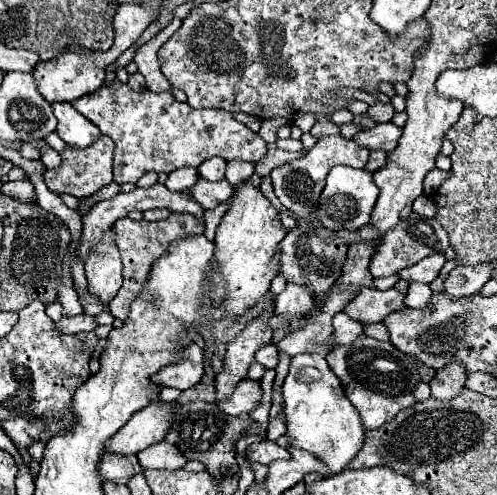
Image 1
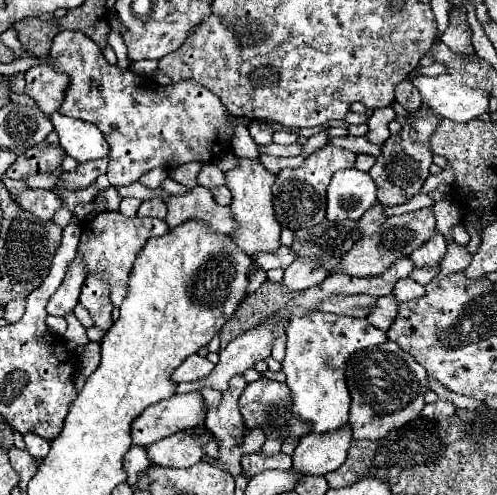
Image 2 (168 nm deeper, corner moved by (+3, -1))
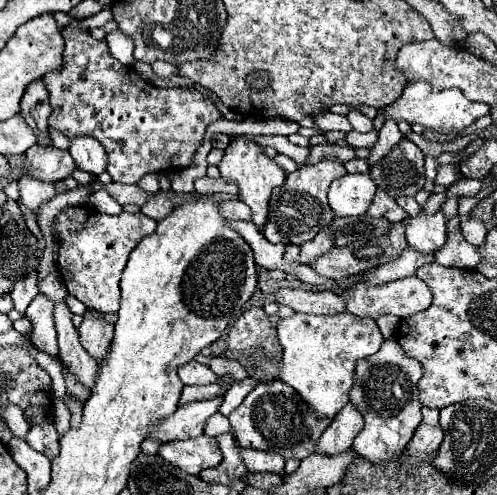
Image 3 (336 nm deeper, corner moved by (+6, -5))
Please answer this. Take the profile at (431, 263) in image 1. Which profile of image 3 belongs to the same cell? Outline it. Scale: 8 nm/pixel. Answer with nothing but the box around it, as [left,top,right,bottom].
[406,210,446,252]

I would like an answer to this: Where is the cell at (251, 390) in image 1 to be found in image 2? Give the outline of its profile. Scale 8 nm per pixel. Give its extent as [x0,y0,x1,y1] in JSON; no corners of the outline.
[239,378,307,440]

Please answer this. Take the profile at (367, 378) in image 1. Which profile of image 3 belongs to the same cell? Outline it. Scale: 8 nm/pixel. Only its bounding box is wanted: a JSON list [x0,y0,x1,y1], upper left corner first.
[350,338,422,464]

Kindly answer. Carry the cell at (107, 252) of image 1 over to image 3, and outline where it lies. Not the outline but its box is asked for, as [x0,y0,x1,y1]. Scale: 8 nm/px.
[78,310,114,360]

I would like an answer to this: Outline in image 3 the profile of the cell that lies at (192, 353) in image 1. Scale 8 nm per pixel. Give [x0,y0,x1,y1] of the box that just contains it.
[178,360,218,386]

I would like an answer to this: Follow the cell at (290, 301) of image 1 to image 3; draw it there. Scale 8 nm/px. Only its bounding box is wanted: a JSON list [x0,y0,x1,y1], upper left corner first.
[300,228,334,264]

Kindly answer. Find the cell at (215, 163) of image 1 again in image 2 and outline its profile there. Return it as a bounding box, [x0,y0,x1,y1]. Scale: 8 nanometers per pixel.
[197,162,225,188]

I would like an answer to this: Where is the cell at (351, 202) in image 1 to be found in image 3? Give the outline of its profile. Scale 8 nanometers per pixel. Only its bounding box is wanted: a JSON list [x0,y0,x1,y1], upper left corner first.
[328,174,376,216]

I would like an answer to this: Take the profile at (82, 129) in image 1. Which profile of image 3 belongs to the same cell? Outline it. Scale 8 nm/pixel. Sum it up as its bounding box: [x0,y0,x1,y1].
[70,138,108,176]

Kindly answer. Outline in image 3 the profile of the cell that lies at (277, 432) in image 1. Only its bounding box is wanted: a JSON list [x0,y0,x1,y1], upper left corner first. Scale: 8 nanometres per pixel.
[240,448,284,476]

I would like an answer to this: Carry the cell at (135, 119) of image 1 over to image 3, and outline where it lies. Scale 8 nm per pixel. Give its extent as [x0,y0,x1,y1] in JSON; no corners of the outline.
[42,26,222,184]

